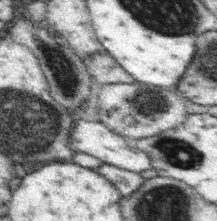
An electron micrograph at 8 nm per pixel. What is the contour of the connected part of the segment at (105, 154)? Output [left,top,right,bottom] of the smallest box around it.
[70,116,152,173]

